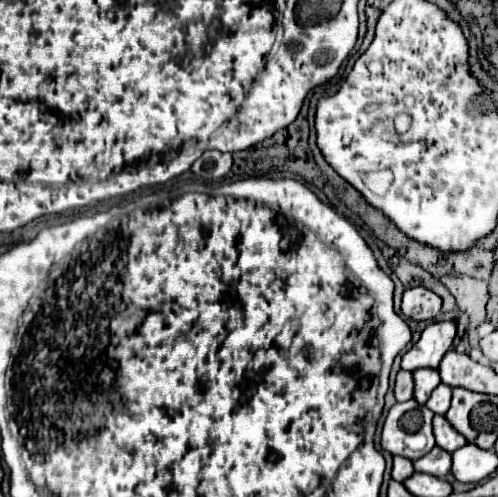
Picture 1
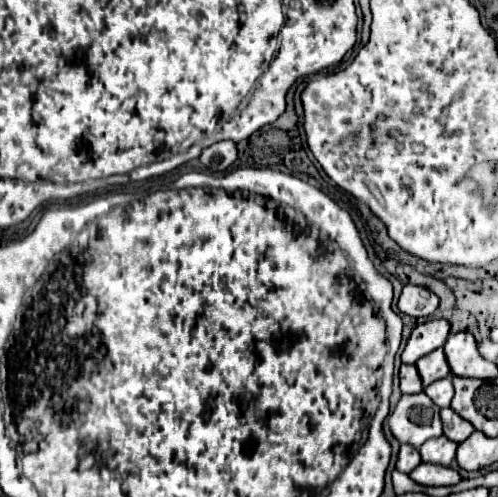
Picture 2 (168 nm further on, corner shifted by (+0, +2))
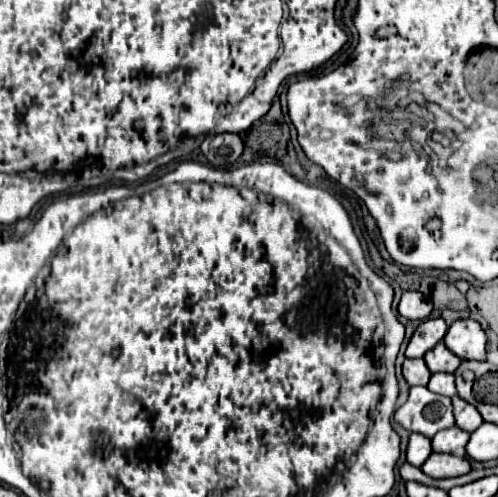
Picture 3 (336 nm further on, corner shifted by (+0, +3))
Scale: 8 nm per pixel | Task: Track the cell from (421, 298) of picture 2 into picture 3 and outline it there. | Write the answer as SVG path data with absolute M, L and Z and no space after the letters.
M406 291L398 303L398 311L406 319L426 319L432 313L432 301L420 291Z

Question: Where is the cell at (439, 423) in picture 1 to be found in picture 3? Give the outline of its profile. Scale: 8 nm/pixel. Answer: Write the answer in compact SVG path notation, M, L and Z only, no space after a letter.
M458 395L452 397L452 407L454 407L454 419L458 429L472 433L482 423L482 417L478 415L478 411Z

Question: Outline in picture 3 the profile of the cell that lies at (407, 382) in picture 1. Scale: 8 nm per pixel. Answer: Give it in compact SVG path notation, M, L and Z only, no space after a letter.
M406 359L402 365L402 375L410 387L428 385L428 379L430 379L430 371L424 359Z

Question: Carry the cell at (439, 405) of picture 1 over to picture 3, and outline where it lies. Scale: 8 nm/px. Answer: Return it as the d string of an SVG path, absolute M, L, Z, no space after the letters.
M434 373L430 377L430 383L428 383L428 389L432 393L438 393L438 395L446 395L446 397L452 397L456 393L456 387L454 387L454 375L452 373Z

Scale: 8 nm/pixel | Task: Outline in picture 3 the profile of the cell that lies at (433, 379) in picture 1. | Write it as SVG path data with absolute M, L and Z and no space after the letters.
M438 343L436 347L432 347L426 355L424 361L430 369L430 373L454 373L460 365L460 359L446 349L444 343Z

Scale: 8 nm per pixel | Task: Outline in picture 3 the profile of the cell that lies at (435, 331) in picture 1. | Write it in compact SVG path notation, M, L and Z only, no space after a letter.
M426 319L426 321L422 321L416 327L416 331L414 331L414 335L408 343L406 357L410 357L410 359L424 357L426 351L430 351L438 341L444 339L446 331L448 331L448 325L446 325L444 319Z

